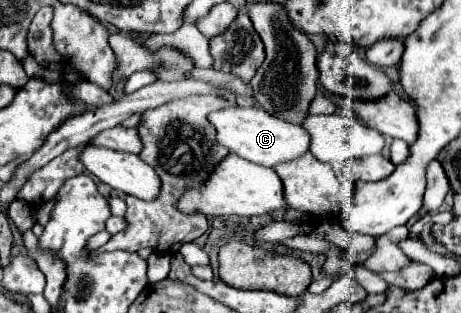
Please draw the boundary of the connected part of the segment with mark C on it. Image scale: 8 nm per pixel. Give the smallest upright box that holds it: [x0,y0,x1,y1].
[207,106,309,166]

